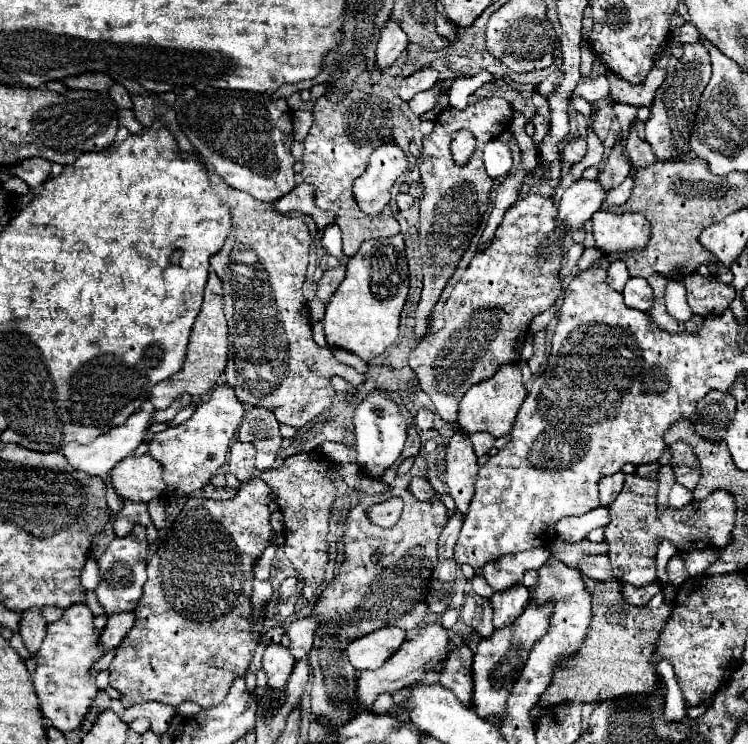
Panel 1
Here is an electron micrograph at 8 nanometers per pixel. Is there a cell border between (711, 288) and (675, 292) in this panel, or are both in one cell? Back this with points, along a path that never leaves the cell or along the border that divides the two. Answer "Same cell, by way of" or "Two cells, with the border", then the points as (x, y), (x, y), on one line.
Two cells, with the border (683, 280), (687, 291), (688, 306), (690, 306), (690, 308), (692, 309), (693, 314)

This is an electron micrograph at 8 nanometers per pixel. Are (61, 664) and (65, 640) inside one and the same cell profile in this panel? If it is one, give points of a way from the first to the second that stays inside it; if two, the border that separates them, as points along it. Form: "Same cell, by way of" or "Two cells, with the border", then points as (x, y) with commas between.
Same cell, by way of (59, 644)

